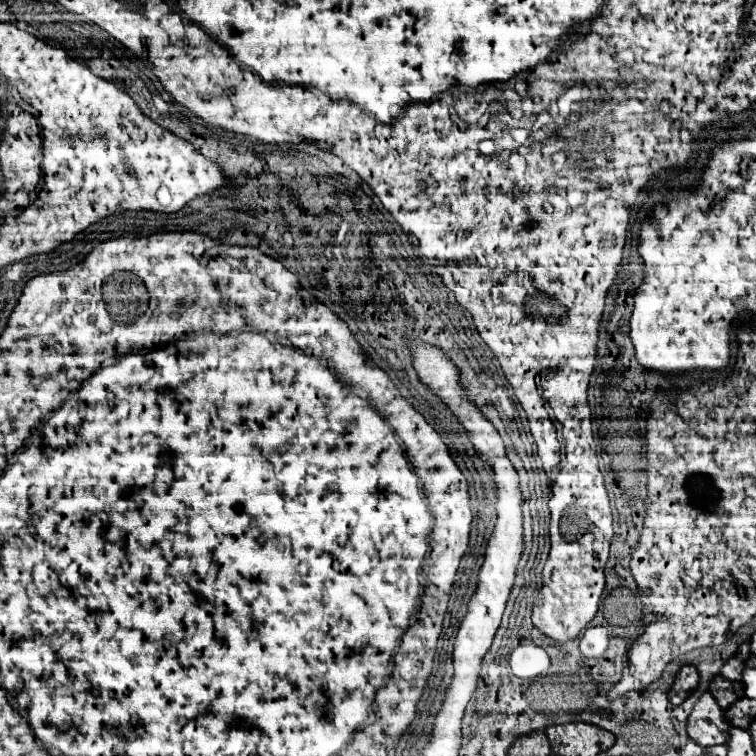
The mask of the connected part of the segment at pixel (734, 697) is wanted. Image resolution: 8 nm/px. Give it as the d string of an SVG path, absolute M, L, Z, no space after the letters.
M716 675L710 683L710 693L716 697L718 705L726 711L730 705L734 705L738 699L744 697L744 687L742 687L742 681L732 683L732 681Z

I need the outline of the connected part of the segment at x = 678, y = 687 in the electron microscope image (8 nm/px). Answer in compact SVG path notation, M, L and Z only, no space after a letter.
M684 665L678 675L676 675L676 681L670 689L670 701L674 705L682 703L696 687L698 687L698 681L700 681L700 673L694 665Z

